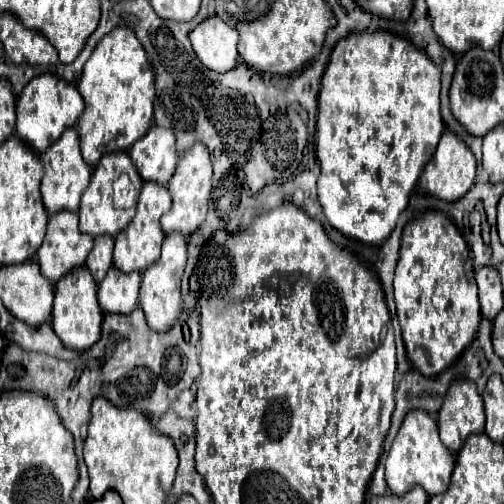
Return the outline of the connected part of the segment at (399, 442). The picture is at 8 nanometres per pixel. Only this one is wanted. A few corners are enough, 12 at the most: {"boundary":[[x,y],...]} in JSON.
{"boundary":[[410,410],[386,458],[394,494],[448,490],[454,454],[436,420]]}

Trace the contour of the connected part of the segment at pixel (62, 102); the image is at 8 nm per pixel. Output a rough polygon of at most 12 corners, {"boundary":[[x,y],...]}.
{"boundary":[[52,74],[18,96],[16,134],[42,154],[76,124],[84,100]]}

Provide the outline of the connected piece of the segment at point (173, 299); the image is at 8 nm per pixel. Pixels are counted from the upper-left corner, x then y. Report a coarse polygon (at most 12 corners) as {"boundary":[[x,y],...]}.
{"boundary":[[166,234],[142,276],[148,326],[166,332],[180,314],[186,238]]}

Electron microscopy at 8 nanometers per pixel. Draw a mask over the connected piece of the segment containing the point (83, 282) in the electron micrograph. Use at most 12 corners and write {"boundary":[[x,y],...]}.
{"boundary":[[86,266],[56,284],[52,328],[84,352],[100,338],[102,308]]}

